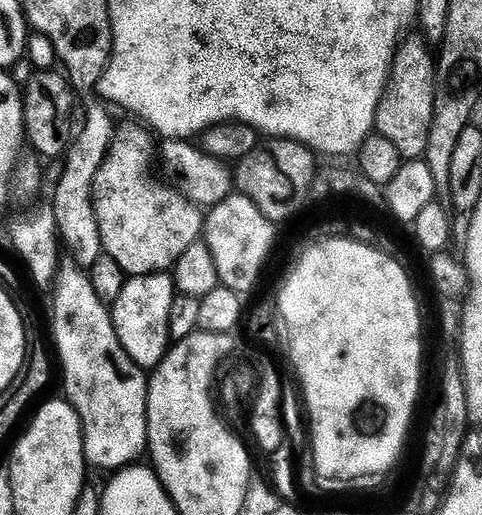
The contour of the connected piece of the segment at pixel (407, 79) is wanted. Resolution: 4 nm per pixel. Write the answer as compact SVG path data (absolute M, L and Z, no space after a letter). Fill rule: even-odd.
M419 35L410 36L397 47L396 57L392 59L388 84L384 87L376 111L375 131L379 135L390 138L390 142L398 146L401 157L420 158L426 150L426 142L430 138L430 122L434 118L438 60L434 52L428 49L430 44L427 39Z

